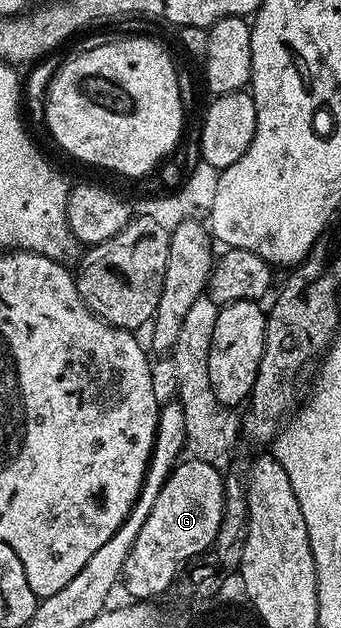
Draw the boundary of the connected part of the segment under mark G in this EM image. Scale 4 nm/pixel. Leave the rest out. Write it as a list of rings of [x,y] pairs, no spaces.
[[[191,457],[177,462],[173,467],[168,474],[168,480],[162,485],[162,493],[158,493],[158,501],[154,501],[154,509],[150,509],[150,517],[146,517],[146,525],[142,525],[142,530],[134,540],[134,549],[130,549],[130,557],[126,557],[122,587],[132,594],[133,600],[155,600],[155,595],[162,594],[171,583],[173,586],[177,582],[182,568],[188,562],[212,544],[224,512],[224,480],[225,476],[218,469],[214,469],[213,465]]]

